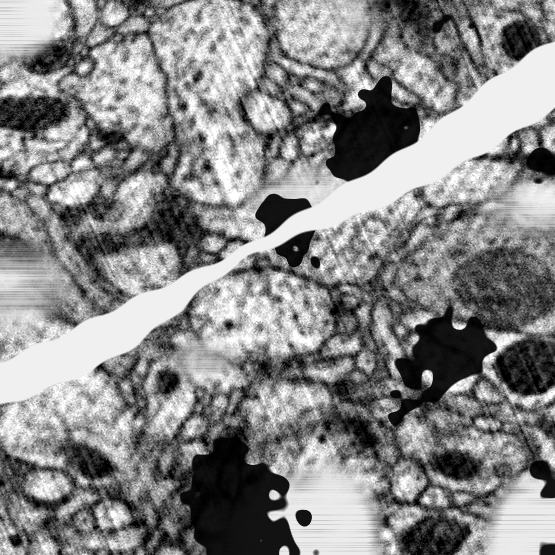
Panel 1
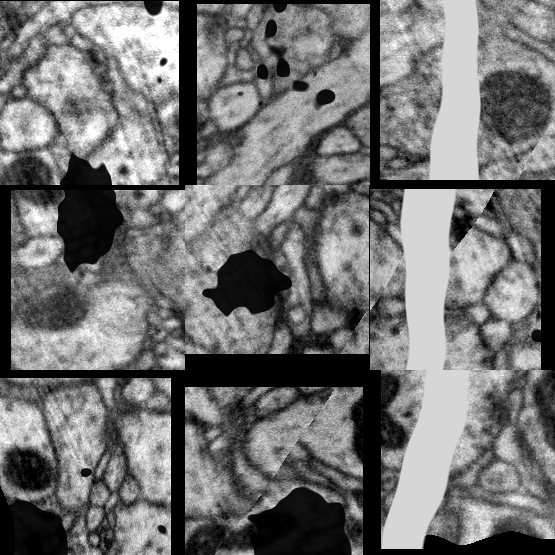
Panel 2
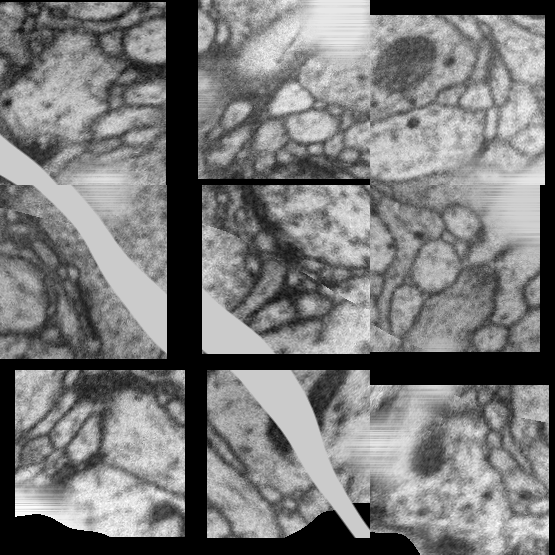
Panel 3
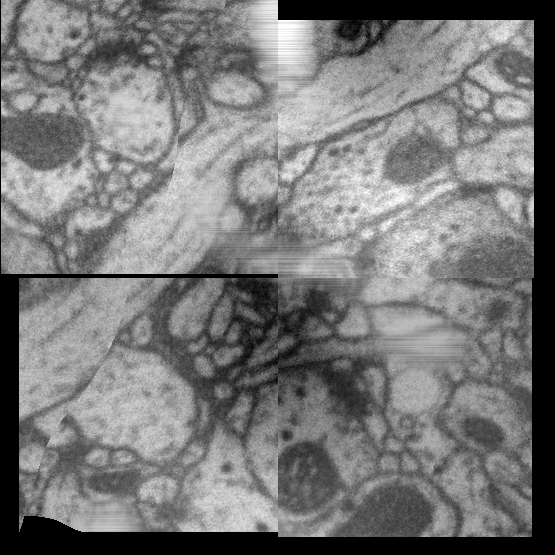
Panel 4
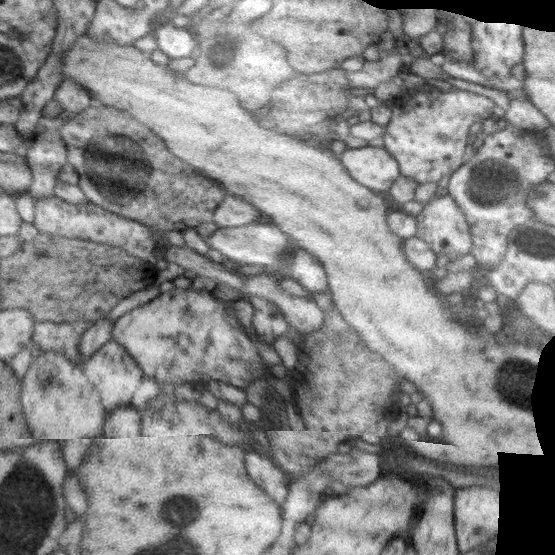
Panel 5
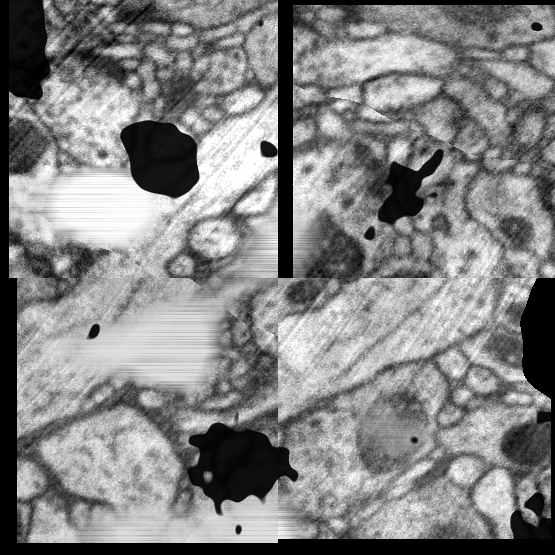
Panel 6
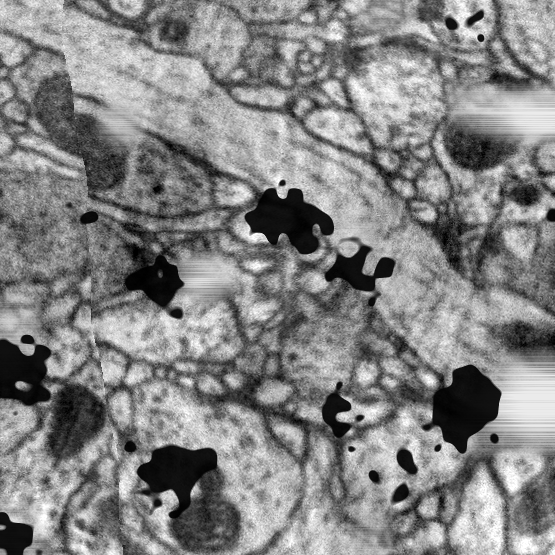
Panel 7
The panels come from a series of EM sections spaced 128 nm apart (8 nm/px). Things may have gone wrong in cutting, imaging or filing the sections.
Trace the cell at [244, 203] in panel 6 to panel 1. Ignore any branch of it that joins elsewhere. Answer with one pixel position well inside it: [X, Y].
[312, 137]

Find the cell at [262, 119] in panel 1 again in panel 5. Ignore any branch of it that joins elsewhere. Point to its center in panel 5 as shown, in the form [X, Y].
[376, 169]

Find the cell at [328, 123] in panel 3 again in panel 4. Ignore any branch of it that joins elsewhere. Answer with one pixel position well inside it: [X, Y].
[260, 182]

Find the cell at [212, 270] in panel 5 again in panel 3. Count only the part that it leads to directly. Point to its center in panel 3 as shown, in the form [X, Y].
[403, 147]

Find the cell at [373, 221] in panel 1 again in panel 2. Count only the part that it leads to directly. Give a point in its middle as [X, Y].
[503, 96]

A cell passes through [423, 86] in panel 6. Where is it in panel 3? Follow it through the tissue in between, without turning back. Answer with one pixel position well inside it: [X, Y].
[370, 244]

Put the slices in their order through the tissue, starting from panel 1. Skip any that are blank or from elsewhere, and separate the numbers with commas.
1, 4, 6, 7, 5, 2, 3

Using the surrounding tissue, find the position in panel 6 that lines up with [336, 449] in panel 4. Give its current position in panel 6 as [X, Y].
[353, 228]

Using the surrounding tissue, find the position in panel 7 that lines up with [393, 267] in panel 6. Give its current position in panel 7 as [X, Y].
[137, 527]

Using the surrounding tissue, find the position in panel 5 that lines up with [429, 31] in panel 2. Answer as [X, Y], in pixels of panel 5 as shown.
[165, 102]

